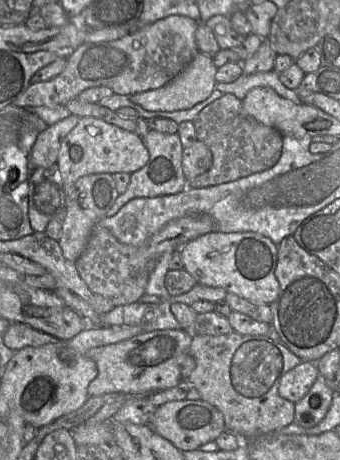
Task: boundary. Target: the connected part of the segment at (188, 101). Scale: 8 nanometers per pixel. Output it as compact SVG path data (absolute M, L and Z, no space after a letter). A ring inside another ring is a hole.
M198 51L191 63L163 87L137 93L131 101L148 111L178 111L207 99L216 87L213 59Z

